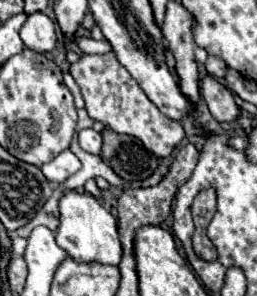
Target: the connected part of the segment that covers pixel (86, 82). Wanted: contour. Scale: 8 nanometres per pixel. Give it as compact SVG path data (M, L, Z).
M110 50L108 54L100 54L100 56L82 54L78 62L70 64L70 74L82 92L82 98L86 102L86 112L92 120L102 122L106 128L110 128L118 134L136 136L158 158L170 156L170 152L184 138L182 124L164 116L150 102L150 98L136 84L136 80L128 74L128 70L116 60L116 52Z

